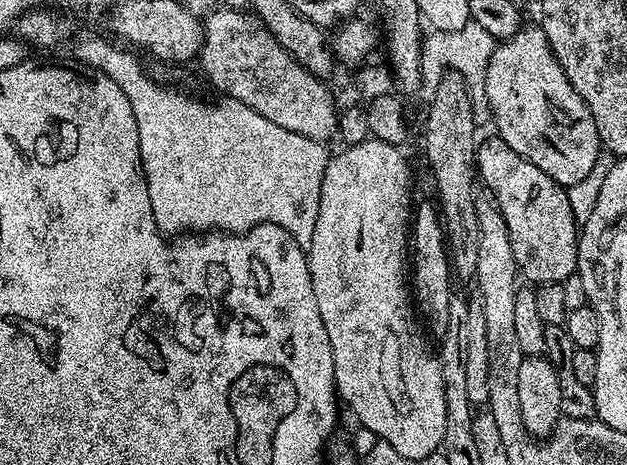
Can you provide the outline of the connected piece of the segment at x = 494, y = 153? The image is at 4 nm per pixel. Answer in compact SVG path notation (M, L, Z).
M500 137L480 144L475 152L475 171L497 204L511 237L517 270L530 284L562 284L577 269L579 224L571 211L568 190L560 187L539 165L531 165Z

